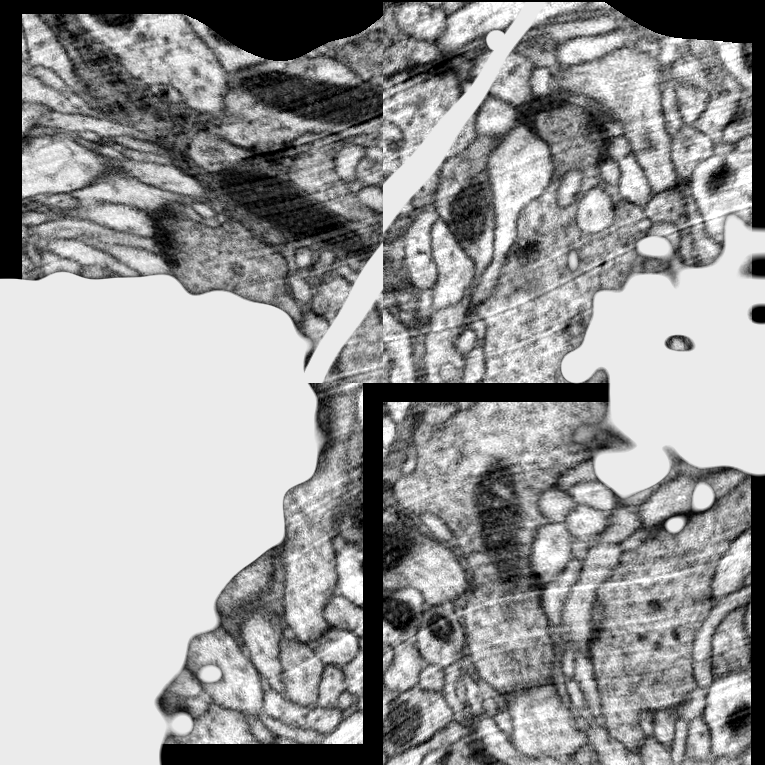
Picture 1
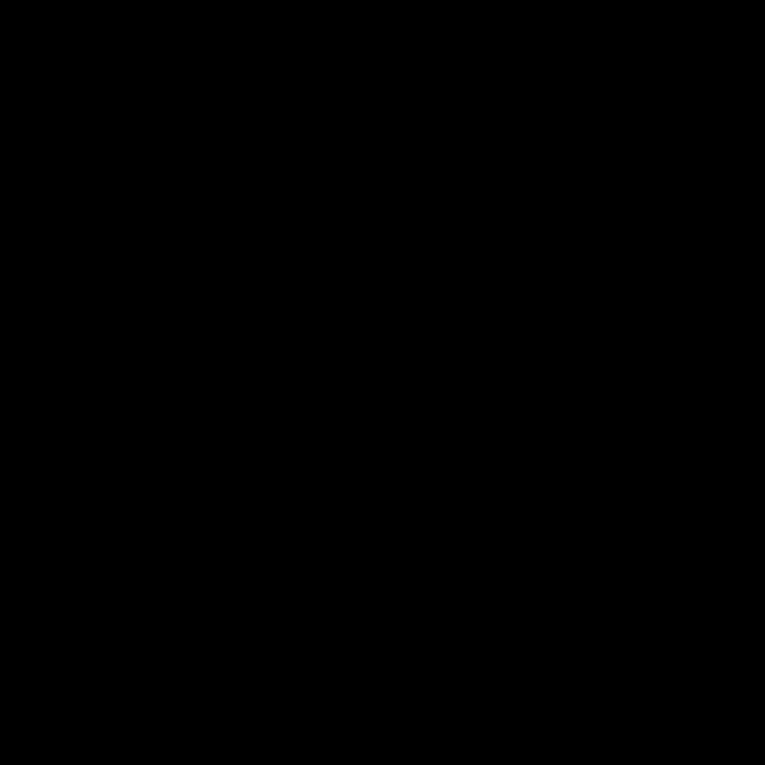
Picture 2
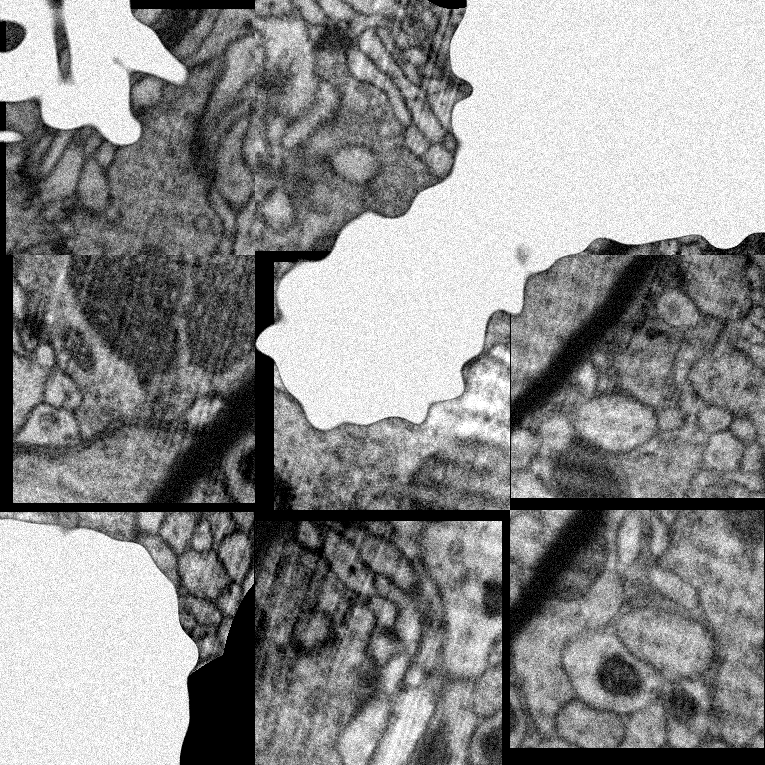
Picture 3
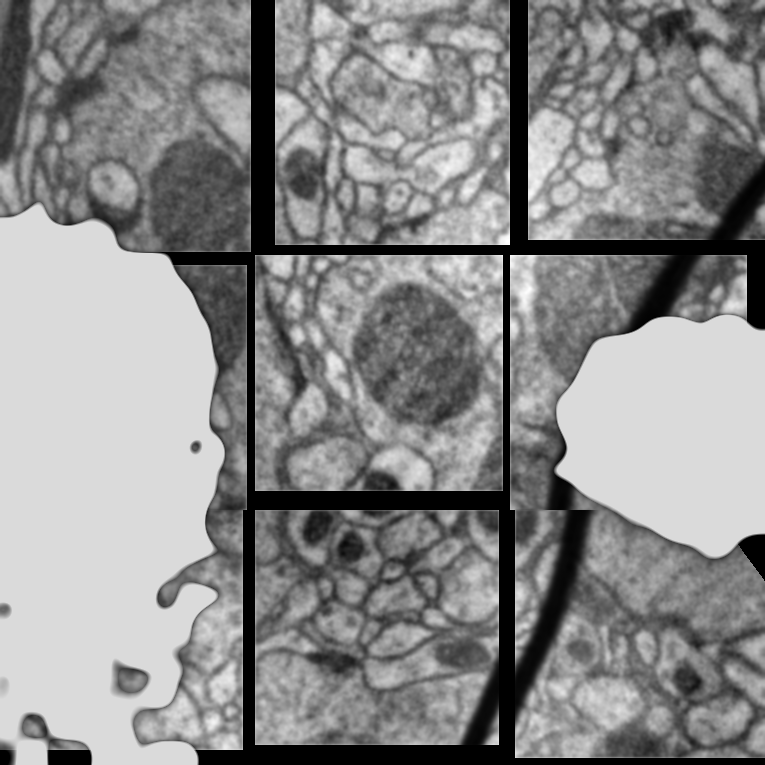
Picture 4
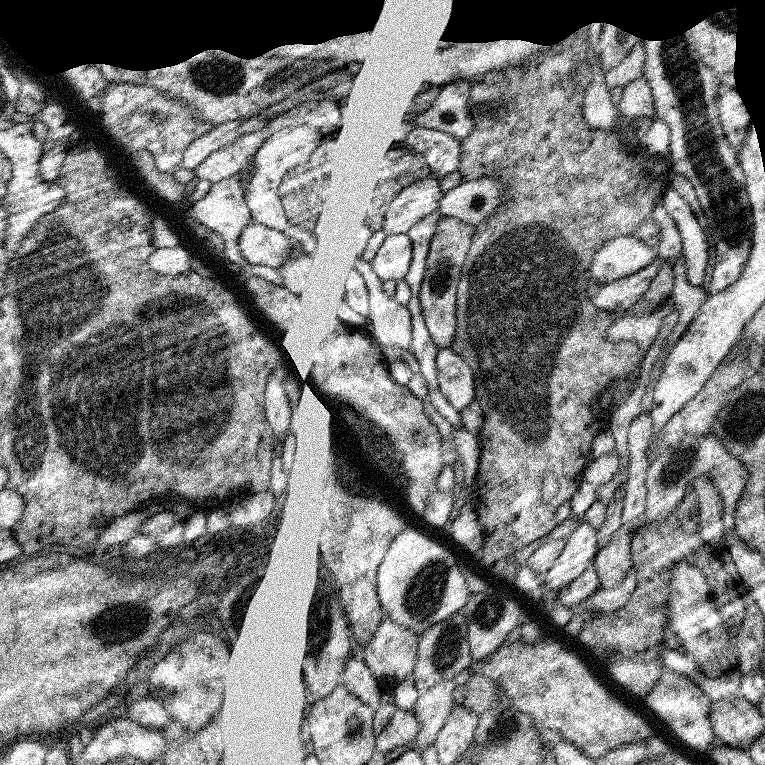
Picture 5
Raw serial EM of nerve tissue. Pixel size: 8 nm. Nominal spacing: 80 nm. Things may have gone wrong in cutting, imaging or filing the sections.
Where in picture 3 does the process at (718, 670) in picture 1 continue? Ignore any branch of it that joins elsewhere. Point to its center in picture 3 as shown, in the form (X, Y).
(230, 173)

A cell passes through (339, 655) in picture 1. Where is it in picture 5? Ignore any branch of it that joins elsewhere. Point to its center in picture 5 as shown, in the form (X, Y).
(360, 679)

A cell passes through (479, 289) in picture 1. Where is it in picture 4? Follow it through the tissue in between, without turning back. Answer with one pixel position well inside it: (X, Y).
(240, 113)

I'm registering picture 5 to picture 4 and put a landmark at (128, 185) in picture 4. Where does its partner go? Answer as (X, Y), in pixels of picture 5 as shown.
(596, 266)

